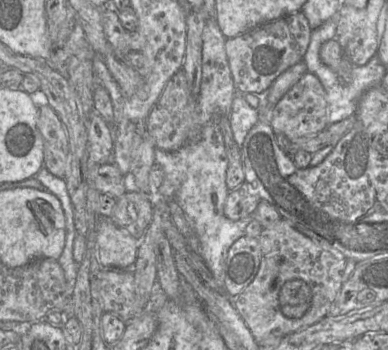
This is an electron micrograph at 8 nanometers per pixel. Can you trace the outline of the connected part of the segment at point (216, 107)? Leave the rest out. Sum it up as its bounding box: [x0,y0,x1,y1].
[155,16,253,288]

